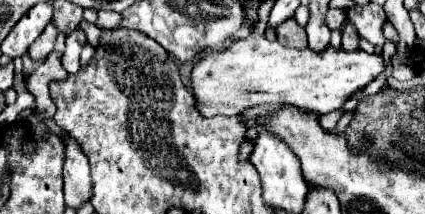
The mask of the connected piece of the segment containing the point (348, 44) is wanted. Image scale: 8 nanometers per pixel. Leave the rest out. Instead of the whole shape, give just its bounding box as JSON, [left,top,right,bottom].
[342,24,360,52]

